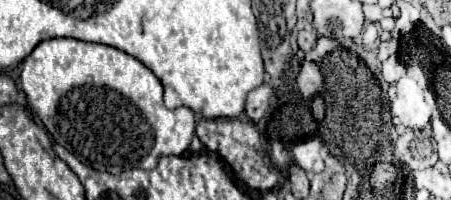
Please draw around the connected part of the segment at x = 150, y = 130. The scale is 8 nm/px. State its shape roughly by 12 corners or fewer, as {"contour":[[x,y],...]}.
{"contour":[[43,40],[19,80],[53,140],[121,174],[183,154],[189,108],[107,44]]}

